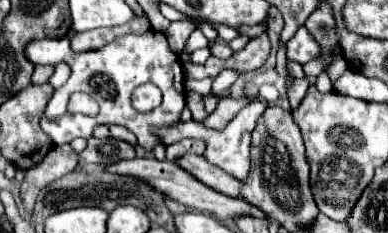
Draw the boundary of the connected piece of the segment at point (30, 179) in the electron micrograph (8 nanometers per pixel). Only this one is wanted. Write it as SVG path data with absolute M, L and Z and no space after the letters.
M70 144L54 146L54 148L44 156L44 160L42 160L40 164L36 164L36 166L30 168L30 170L26 170L26 176L24 176L22 186L20 186L20 198L22 198L22 202L24 202L24 208L26 208L26 210L32 210L38 192L40 192L46 184L50 184L50 182L54 182L54 180L58 180L58 178L74 172L74 168L76 168L78 164L80 164L80 158L78 158L78 154L72 150Z

